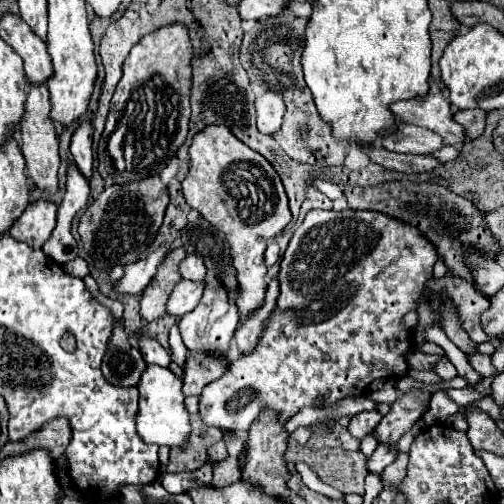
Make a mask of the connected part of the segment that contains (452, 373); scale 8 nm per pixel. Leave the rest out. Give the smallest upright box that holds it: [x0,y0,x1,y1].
[436,358,458,380]

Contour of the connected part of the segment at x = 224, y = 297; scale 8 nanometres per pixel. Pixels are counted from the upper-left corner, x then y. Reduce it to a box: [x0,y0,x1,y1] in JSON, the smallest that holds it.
[178,282,240,358]

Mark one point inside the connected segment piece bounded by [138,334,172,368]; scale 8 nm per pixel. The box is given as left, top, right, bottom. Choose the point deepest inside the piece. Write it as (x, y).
(153, 353)

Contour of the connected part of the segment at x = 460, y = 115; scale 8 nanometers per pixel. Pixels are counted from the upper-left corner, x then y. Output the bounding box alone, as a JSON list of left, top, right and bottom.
[454,110,486,140]

